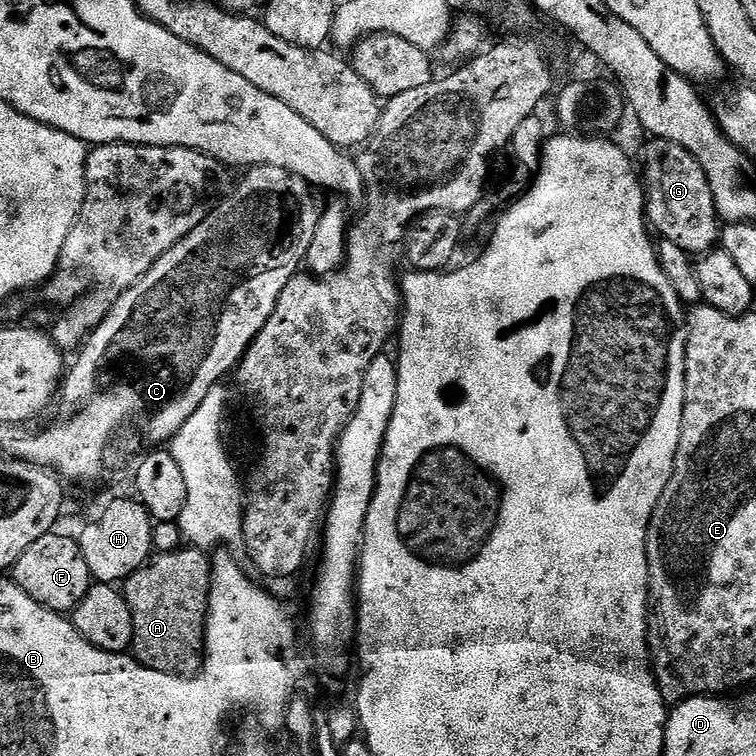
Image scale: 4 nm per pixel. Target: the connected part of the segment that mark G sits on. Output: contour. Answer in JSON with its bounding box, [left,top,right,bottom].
[639,138,722,254]

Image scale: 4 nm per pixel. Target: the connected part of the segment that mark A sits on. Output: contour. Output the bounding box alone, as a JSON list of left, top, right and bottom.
[123,546,212,676]

